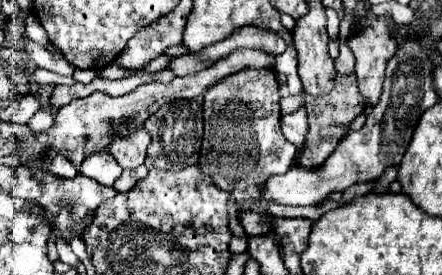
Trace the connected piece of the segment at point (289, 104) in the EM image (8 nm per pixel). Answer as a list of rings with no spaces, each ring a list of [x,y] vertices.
[[[286,96],[280,100],[280,106],[282,106],[284,114],[290,114],[290,112],[296,112],[302,106],[302,102],[304,100],[300,96]]]

